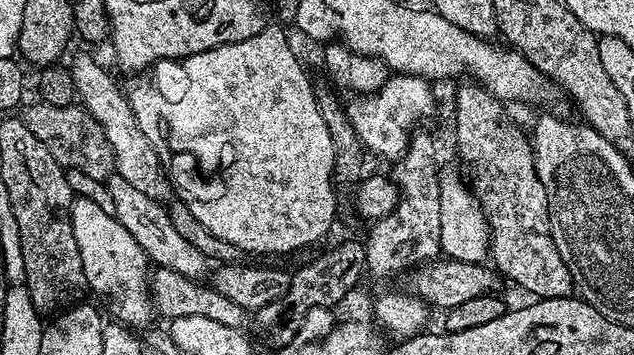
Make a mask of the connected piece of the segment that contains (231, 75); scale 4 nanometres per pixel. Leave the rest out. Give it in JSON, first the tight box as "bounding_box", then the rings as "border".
{"bounding_box":[124,25,340,257],"border":[[[267,25],[260,29],[260,33],[244,41],[225,43],[181,60],[180,67],[186,70],[186,88],[179,93],[178,100],[169,99],[160,88],[153,87],[148,80],[142,79],[146,77],[131,78],[134,80],[131,81],[130,88],[127,86],[124,91],[126,100],[132,107],[132,113],[136,115],[136,121],[144,132],[144,137],[152,141],[152,149],[156,149],[158,160],[166,168],[166,175],[170,179],[170,184],[174,186],[177,198],[184,205],[188,205],[188,209],[192,209],[192,214],[211,233],[220,237],[220,241],[228,241],[228,245],[236,245],[236,249],[244,253],[250,254],[251,251],[254,254],[251,256],[254,257],[286,255],[289,251],[298,251],[309,243],[318,242],[329,233],[330,226],[334,223],[334,214],[337,213],[340,204],[340,199],[333,189],[334,151],[331,134],[328,133],[328,127],[318,108],[316,88],[310,84],[310,79],[306,76],[306,71],[302,68],[289,37],[286,36],[286,30],[287,28],[282,25]]]}

